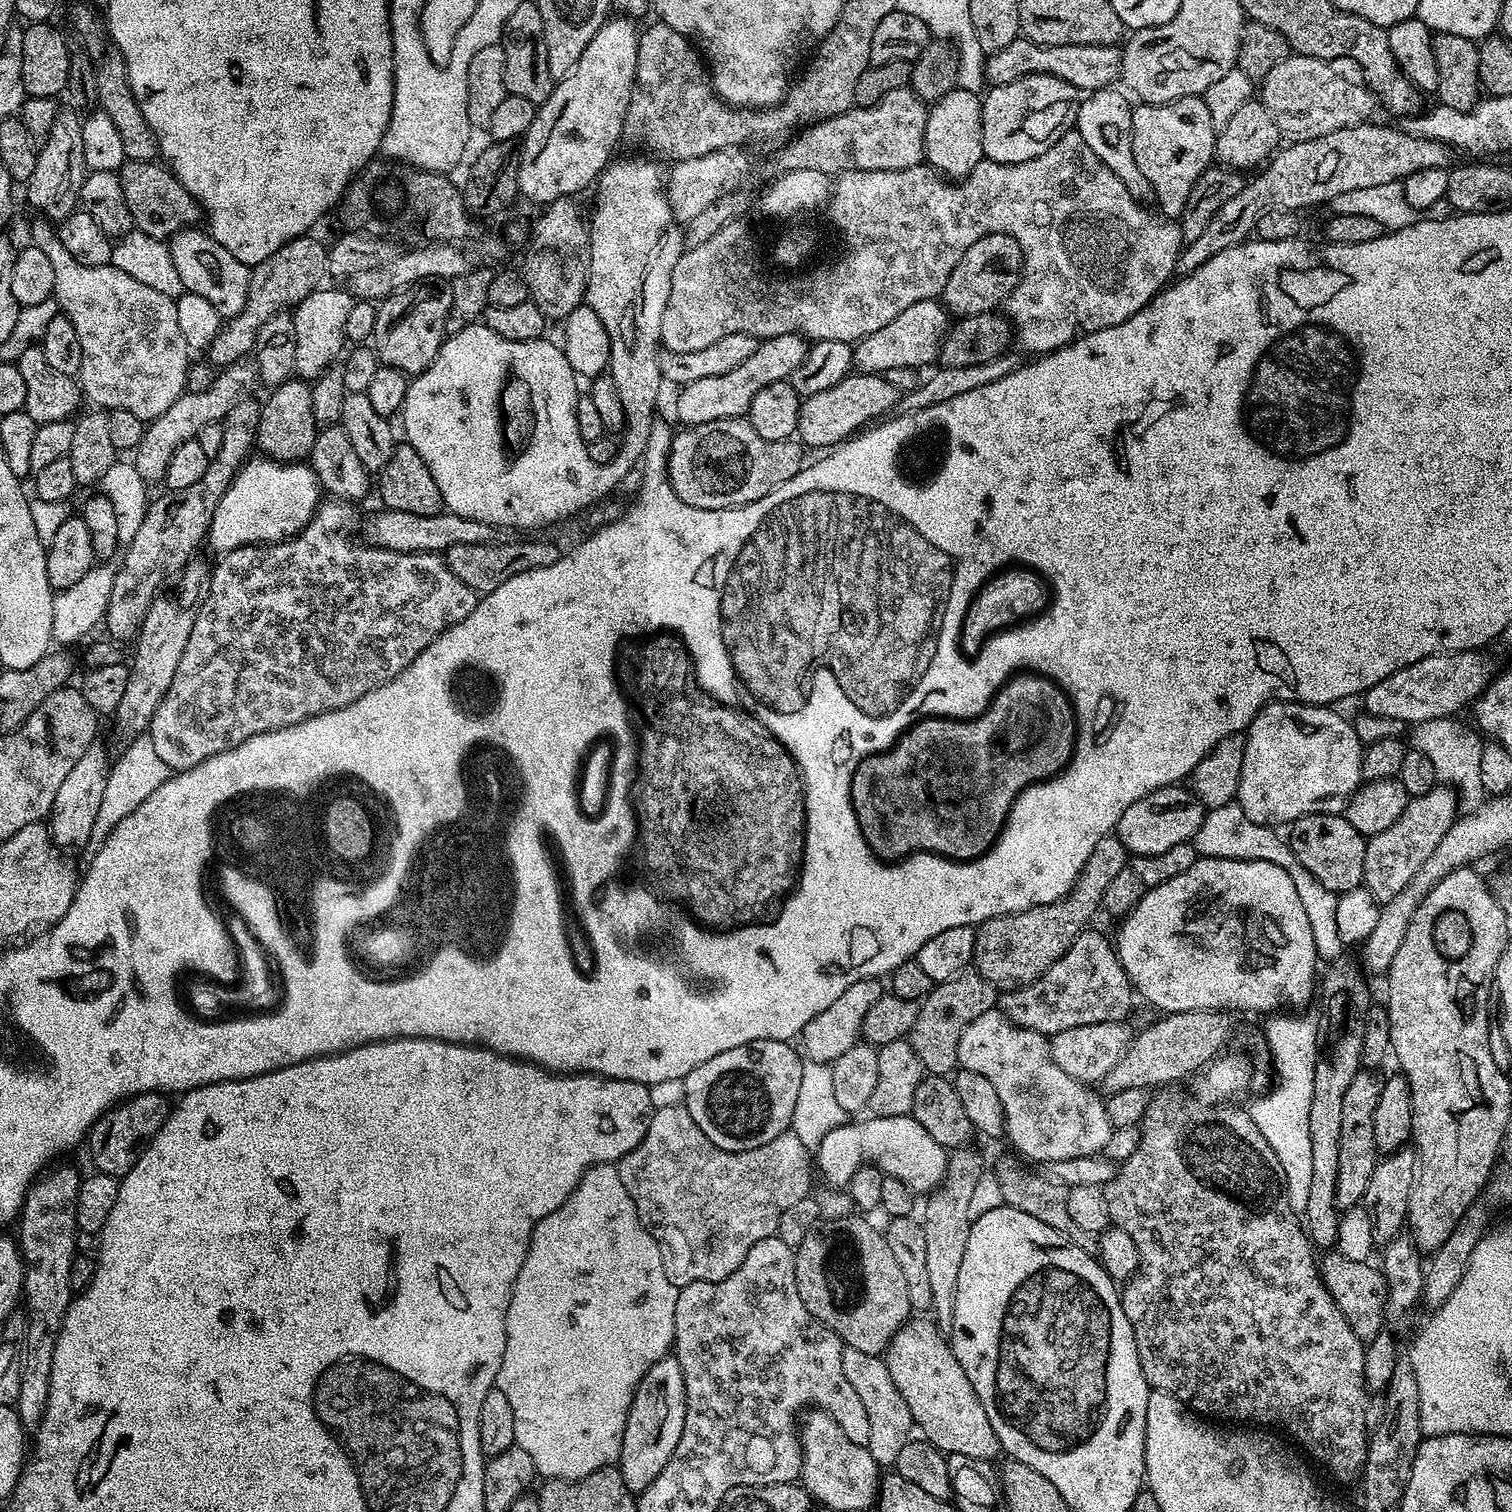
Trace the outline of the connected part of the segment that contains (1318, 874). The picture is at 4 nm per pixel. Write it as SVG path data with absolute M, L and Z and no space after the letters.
M1311 812L1292 821L1286 832L1294 858L1310 870L1310 874L1326 890L1334 893L1349 892L1364 883L1364 859L1366 838L1342 814L1334 812Z

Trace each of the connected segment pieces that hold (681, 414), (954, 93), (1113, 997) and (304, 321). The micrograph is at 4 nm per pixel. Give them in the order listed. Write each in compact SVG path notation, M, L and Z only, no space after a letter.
M799 332L778 334L769 340L760 340L754 354L750 354L750 358L746 358L746 362L742 362L742 366L735 370L711 378L698 378L698 382L683 385L676 396L676 416L681 420L679 423L691 426L747 417L750 402L754 402L758 390L779 380L788 380L792 372L798 370L798 362L806 358L809 347L809 341Z
M951 88L928 108L924 135L924 160L927 167L944 178L963 178L985 159L982 150L982 100L970 90Z
M1089 926L1079 932L1066 954L1062 954L1062 958L1058 958L1058 962L1054 962L1054 966L1050 966L1050 970L1043 972L1037 980L1021 988L1005 991L998 1000L999 1011L1009 1016L1018 1026L1040 1032L1049 1038L1062 1030L1074 1030L1074 1026L1127 1021L1128 1011L1132 1008L1132 996L1134 997L1132 982L1128 979L1113 941L1111 944L1102 933L1095 932L1094 929L1095 927Z
M321 286L306 298L302 298L302 302L297 304L292 312L294 342L298 342L294 353L295 375L309 382L317 380L327 368L333 367L346 348L344 339L346 317L350 315L350 306L354 303L354 297L343 287L340 287L341 289L328 287Z

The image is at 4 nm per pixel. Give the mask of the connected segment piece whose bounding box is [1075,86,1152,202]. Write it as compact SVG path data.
M1106 87L1089 93L1077 107L1076 131L1082 134L1090 150L1101 158L1106 166L1117 175L1118 180L1126 186L1130 196L1141 202L1149 201L1152 197L1152 187L1142 175L1142 170L1134 160L1132 140L1132 104L1129 97L1119 89Z

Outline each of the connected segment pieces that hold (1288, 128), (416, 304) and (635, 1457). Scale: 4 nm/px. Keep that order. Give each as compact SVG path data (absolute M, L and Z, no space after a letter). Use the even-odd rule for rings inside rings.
M1290 54L1264 76L1258 99L1270 110L1270 118L1274 118L1274 126L1278 126L1285 141L1322 138L1322 134L1353 128L1373 119L1372 111L1378 108L1378 101L1369 88L1339 76L1332 68L1335 67L1326 60Z
M421 282L403 288L377 307L371 347L381 364L397 368L409 378L419 376L434 362L446 339L450 294L440 282Z
M669 1354L646 1370L630 1402L630 1414L626 1418L618 1461L622 1482L626 1482L628 1492L644 1492L646 1486L650 1486L658 1474L662 1474L666 1462L670 1462L670 1454L674 1454L674 1446L678 1446L678 1438L682 1438L682 1426L686 1426L686 1386L682 1366L675 1355Z

